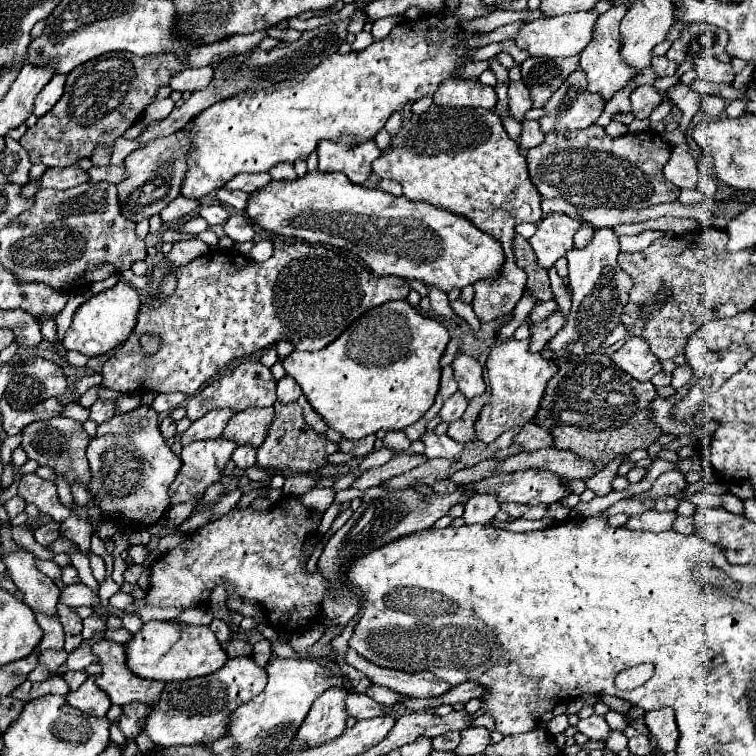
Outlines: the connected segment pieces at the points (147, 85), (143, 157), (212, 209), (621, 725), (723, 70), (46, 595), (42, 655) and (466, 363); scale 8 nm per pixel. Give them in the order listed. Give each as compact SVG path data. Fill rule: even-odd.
M265 30L195 47L188 52L186 62L179 62L169 54L139 58L129 52L115 52L97 56L89 60L89 64L81 64L81 68L69 72L61 100L23 134L19 144L27 150L33 164L41 162L47 168L73 166L81 158L91 158L97 146L107 146L113 152L115 140L121 138L143 116L157 90L161 86L169 86L169 80L179 70L190 65L196 65L196 68L210 65L215 59L223 59L231 52L245 54L253 50L263 38Z
M185 126L171 136L151 140L147 146L131 152L125 158L129 178L117 184L123 216L127 216L133 222L141 222L145 216L151 218L153 214L159 214L169 202L173 202L181 194L181 184L187 172L185 160L189 148L189 128Z
M205 206L205 208L201 208L201 212L199 212L207 222L209 222L209 226L215 226L215 224L223 224L227 218L229 218L229 212L225 210L225 206Z
M609 710L605 714L605 720L607 720L607 724L609 724L611 730L625 730L625 726L629 726L627 716L621 714L621 712L615 712L615 710Z
M699 56L695 60L695 72L701 80L707 80L707 82L715 82L715 84L727 84L727 82L733 82L735 78L735 70L731 64L725 64L717 58L703 58Z
M21 550L15 554L7 554L3 558L11 580L15 586L23 592L23 602L33 610L41 612L45 616L57 614L57 600L59 600L59 588L51 578L41 574L35 564L35 556Z
M61 650L61 652L39 652L37 654L37 664L45 666L47 670L57 670L65 660L67 660L65 650Z
M459 354L453 360L453 370L455 370L455 380L459 386L459 392L471 400L475 396L481 396L485 392L485 382L483 382L483 368L481 364L471 358L469 354Z

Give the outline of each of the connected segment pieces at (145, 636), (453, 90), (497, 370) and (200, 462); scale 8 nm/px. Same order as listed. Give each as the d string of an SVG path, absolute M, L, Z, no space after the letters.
M151 620L143 624L143 630L133 636L127 644L127 664L129 668L141 676L161 682L179 682L197 676L209 676L225 666L229 656L225 654L223 646L209 630L209 626L187 626L175 620L159 622Z
M447 80L433 96L433 104L445 108L485 108L493 110L495 90L479 80Z
M505 340L491 348L487 358L487 376L491 386L491 398L479 414L475 424L477 440L491 444L509 428L531 422L539 410L545 386L553 374L557 374L557 364L543 358L539 352L529 352L529 340Z
M209 438L187 444L181 452L183 468L169 490L171 504L187 502L217 482L235 448L237 444L225 438Z

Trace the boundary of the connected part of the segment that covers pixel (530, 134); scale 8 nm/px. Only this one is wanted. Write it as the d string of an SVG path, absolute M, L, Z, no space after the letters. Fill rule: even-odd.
M527 120L527 122L523 122L523 134L521 134L521 138L519 138L519 146L521 146L523 150L529 150L529 148L533 148L533 146L539 146L539 144L543 142L543 138L545 138L545 134L541 132L537 120Z

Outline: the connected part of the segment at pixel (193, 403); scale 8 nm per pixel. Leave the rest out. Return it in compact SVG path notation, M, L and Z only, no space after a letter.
M241 362L233 372L223 374L217 378L213 384L205 386L197 396L191 396L185 404L187 418L197 420L205 416L209 410L215 408L231 408L235 412L245 410L245 408L263 408L263 406L273 406L277 396L275 396L275 378L271 376L271 370L265 368L261 362Z

